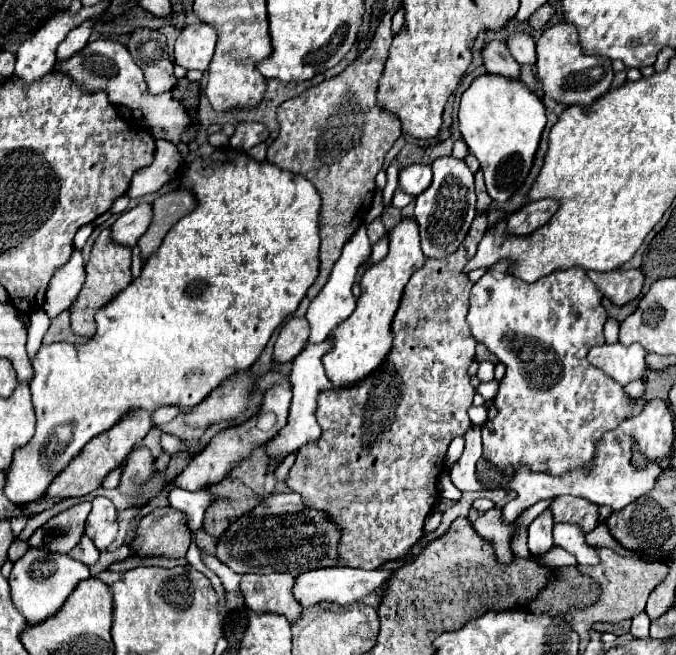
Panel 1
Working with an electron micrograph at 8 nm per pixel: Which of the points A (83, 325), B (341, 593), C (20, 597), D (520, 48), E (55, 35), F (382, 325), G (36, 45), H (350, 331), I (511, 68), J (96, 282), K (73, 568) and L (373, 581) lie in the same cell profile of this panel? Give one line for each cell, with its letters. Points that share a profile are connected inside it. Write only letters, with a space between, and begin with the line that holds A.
A J
B L
C K
D
E G
F H
I

